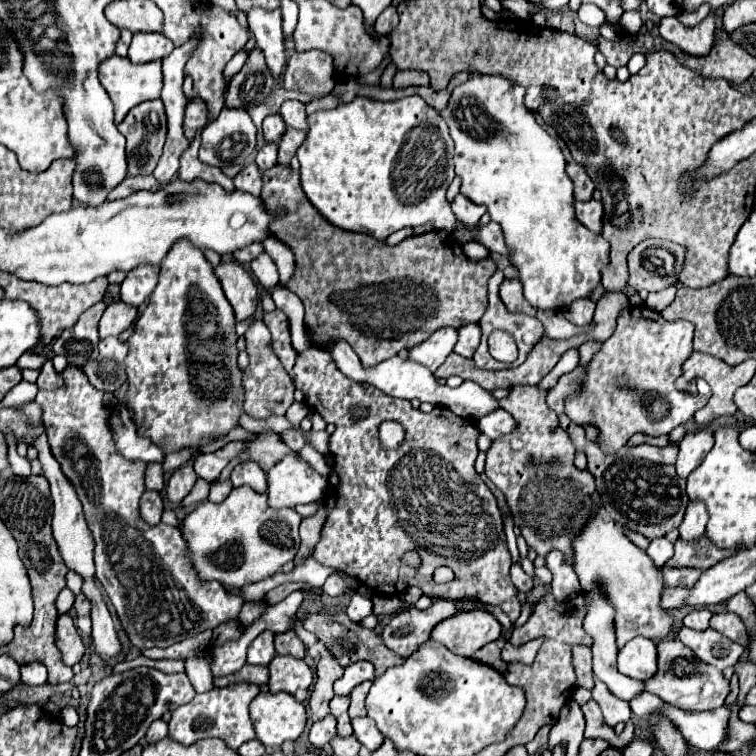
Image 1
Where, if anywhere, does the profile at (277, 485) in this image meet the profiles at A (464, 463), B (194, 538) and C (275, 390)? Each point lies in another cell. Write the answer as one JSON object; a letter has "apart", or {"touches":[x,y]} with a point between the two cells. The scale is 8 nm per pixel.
{"A":{"touches":[326,490]},"B":{"touches":[275,507]},"C":"apart"}

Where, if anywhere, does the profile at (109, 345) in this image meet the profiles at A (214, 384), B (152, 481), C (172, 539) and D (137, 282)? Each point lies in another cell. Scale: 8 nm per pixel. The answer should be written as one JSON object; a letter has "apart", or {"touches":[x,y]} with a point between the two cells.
{"A":{"touches":[124,361]},"B":"apart","C":{"touches":[89,381]},"D":"apart"}

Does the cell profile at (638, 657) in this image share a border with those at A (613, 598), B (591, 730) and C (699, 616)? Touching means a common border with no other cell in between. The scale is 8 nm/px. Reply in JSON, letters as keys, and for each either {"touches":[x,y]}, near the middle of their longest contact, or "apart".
{"A":{"touches":[635,637]},"B":"apart","C":"apart"}

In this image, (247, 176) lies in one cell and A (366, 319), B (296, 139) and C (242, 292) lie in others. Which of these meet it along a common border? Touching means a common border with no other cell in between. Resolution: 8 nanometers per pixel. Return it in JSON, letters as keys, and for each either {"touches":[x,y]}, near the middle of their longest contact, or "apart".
{"A":{"touches":[261,183]},"B":"apart","C":"apart"}

